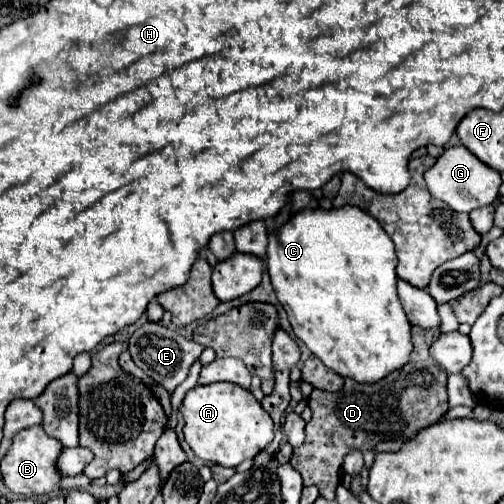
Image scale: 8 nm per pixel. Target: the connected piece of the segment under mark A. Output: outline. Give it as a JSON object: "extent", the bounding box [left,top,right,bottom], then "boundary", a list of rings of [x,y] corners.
{"extent":[180,383,274,467],"boundary":[[[212,383],[212,385],[196,385],[186,393],[180,407],[182,419],[184,419],[184,439],[194,451],[196,457],[218,463],[222,467],[238,467],[246,459],[254,459],[274,437],[274,423],[270,415],[262,409],[262,405],[254,399],[254,395],[248,389],[242,389],[234,383]]]}

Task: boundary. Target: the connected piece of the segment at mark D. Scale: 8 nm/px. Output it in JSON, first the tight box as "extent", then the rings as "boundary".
{"extent":[290,327,448,499],"boundary":[[[412,327],[412,359],[402,369],[394,371],[384,381],[372,385],[360,385],[346,379],[340,395],[314,389],[308,397],[308,407],[312,409],[312,419],[306,423],[306,441],[296,447],[290,465],[300,471],[304,485],[316,485],[324,499],[336,499],[336,487],[340,483],[342,461],[350,449],[360,449],[362,453],[374,449],[380,441],[412,439],[420,429],[440,421],[448,405],[446,395],[446,373],[432,361],[430,345],[436,341],[438,329]]]}

